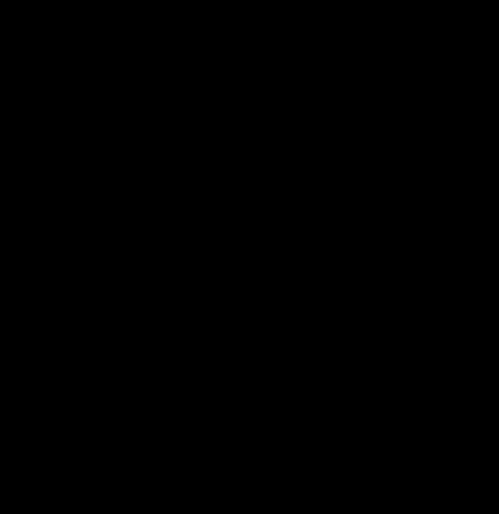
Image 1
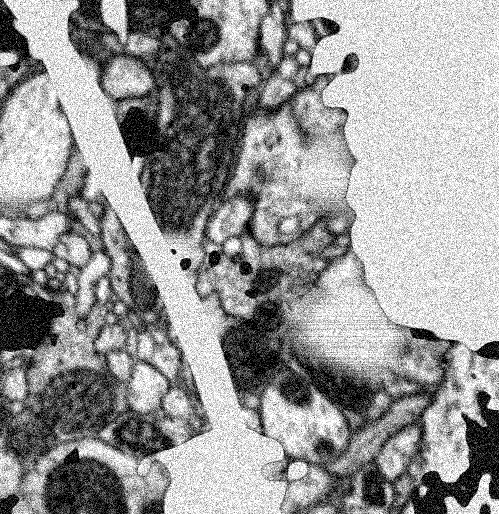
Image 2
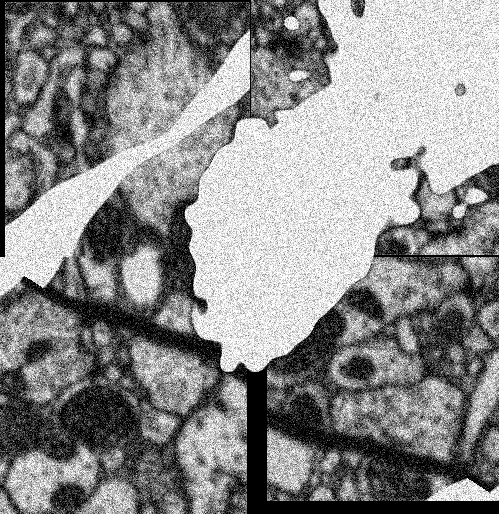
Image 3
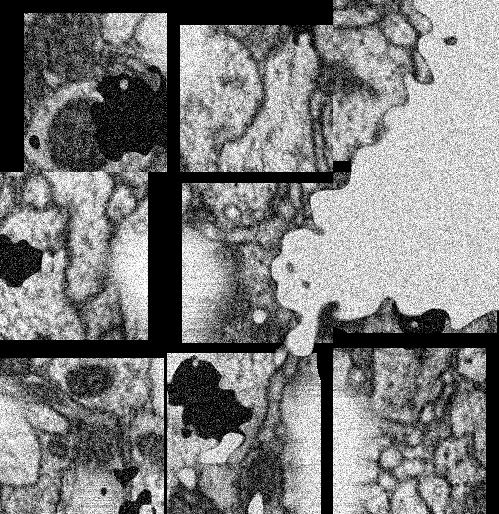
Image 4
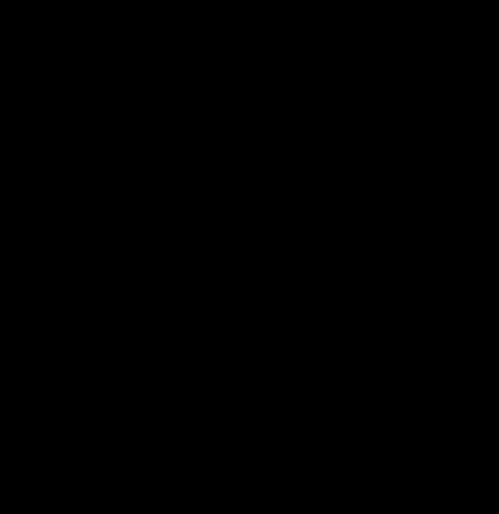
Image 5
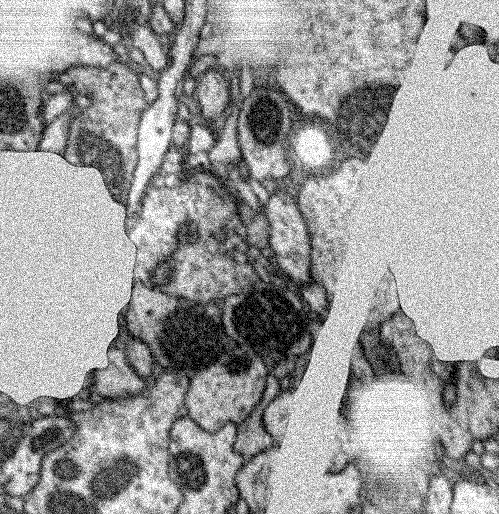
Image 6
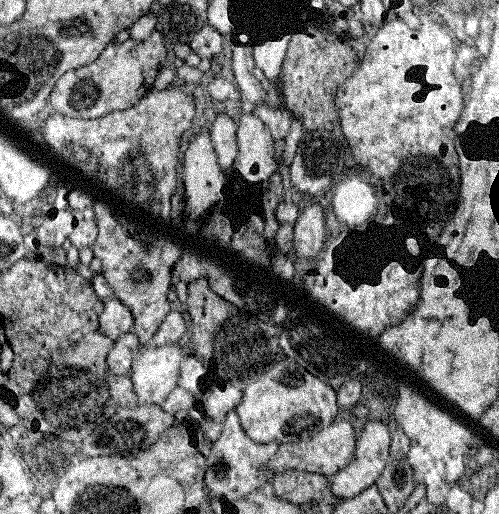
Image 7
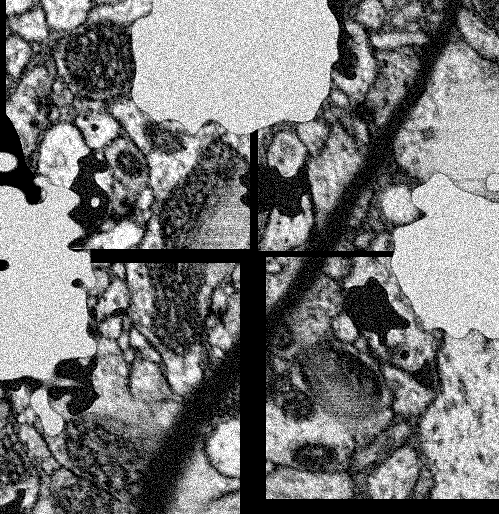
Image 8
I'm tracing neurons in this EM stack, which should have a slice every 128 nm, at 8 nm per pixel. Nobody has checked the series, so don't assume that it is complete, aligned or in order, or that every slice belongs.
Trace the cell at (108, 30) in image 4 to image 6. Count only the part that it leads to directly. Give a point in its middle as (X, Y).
(115, 378)

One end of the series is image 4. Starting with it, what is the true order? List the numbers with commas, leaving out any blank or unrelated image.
4, 2, 8, 7, 3, 6

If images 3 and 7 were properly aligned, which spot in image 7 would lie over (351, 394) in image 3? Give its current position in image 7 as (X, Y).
(78, 123)

